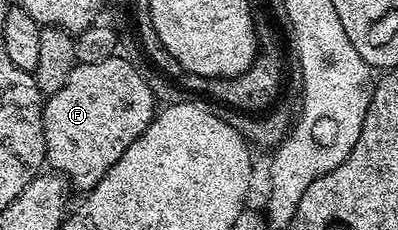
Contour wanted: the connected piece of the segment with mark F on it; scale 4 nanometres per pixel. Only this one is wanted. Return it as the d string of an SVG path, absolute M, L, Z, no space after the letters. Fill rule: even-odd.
M115 57L106 61L98 61L98 65L86 65L85 63L77 63L74 73L70 73L70 77L66 80L66 85L62 85L62 89L58 89L58 93L47 96L44 104L44 132L46 133L46 153L48 154L46 163L53 172L59 173L68 180L73 188L76 187L80 193L87 193L98 185L98 181L102 181L102 177L106 177L106 173L114 165L114 161L118 161L118 157L122 157L122 153L126 149L130 149L130 145L134 145L134 141L138 141L138 137L142 137L142 133L152 123L152 116L158 110L158 102L150 91L150 85L147 78L141 73L141 68L137 64L131 64L129 61L120 60Z

